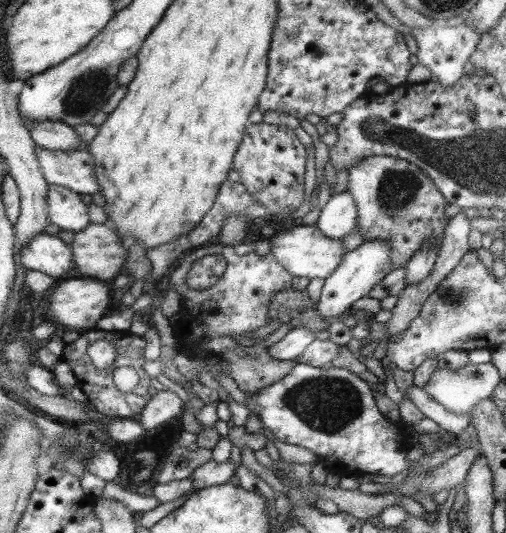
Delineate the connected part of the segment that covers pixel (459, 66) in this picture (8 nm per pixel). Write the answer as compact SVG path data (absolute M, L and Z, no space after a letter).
M466 22L452 27L447 27L443 23L434 23L428 25L428 27L422 27L422 29L410 27L408 33L417 43L417 54L414 61L424 65L426 69L430 69L431 75L435 77L435 81L438 81L442 88L452 86L462 77L464 63L481 38L474 29L475 26L472 26L472 24L468 26Z

